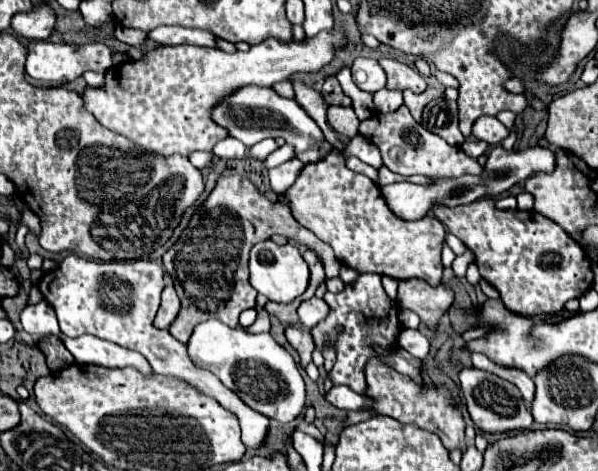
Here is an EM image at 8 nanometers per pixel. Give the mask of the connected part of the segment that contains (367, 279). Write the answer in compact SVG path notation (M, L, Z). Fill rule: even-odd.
M359 275L353 283L345 287L345 291L337 295L325 295L323 297L329 305L329 315L325 321L311 329L317 349L322 351L325 343L333 345L337 349L337 363L333 371L329 373L333 385L347 385L349 389L357 393L365 393L365 363L369 357L377 355L373 351L373 345L381 345L383 349L389 351L387 357L381 357L387 365L391 365L393 355L395 355L395 369L403 375L409 375L417 383L421 383L421 361L409 355L405 349L397 345L397 337L401 331L399 319L397 319L397 305L387 297L387 293L381 287L381 277L379 275ZM343 327L341 333L337 333L337 328Z

